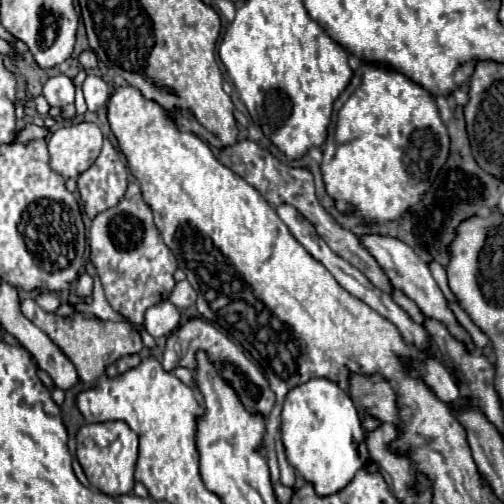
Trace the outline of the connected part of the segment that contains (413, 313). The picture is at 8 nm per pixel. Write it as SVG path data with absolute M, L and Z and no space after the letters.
M395 288L392 290L391 296L393 300L408 313L413 321L418 324L423 324L425 316L412 300L402 294L400 290L396 290Z

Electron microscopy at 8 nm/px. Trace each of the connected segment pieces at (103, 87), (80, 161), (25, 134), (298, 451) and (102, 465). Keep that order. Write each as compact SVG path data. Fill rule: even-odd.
M94 74L86 76L86 80L82 84L82 92L84 92L84 100L86 100L86 106L90 112L96 112L98 108L102 108L110 96L108 84Z
M94 122L58 128L48 138L50 166L64 178L76 178L92 166L102 148L102 130Z
M26 124L22 130L16 132L16 142L32 142L32 140L38 140L38 138L46 138L46 128L44 126L36 126L36 124Z
M312 378L306 384L296 386L288 392L284 406L282 406L282 426L280 428L282 428L282 442L286 448L288 462L296 468L296 472L304 480L314 484L314 488L320 496L328 496L328 494L342 490L354 478L354 474L360 468L364 468L370 460L356 406L352 404L348 392L344 392L336 382L332 382L328 378Z
M112 420L112 422L100 422L100 424L84 424L78 434L78 462L90 482L96 490L108 496L120 496L128 494L134 488L134 466L138 458L138 434L130 430L126 422Z

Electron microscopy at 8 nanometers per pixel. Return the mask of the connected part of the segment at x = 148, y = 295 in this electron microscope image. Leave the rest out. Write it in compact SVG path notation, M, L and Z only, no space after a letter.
M136 182L128 184L126 196L118 206L108 208L92 220L90 262L104 286L108 304L134 324L144 322L146 308L168 300L174 288L174 270L178 264L154 226L152 210L142 200L142 192Z

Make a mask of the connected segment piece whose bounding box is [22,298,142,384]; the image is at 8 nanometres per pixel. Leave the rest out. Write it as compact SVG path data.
M30 298L22 302L22 314L52 338L52 342L72 360L72 364L78 370L78 376L86 384L96 384L108 364L116 362L122 356L136 354L142 350L140 334L128 322L98 320L96 316L90 316L90 314L72 314L72 316L64 318L64 316L58 316L52 312L44 312Z

